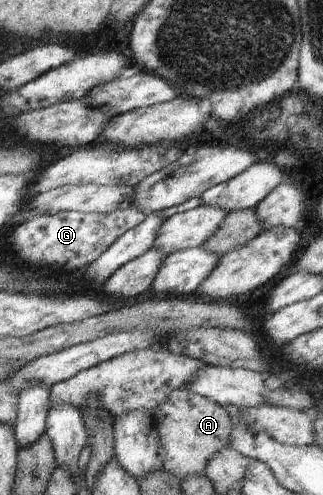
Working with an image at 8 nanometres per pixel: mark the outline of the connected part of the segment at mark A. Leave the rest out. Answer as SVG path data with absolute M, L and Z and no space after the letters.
M184 388L172 390L169 398L154 409L153 419L165 451L163 469L172 472L179 479L194 474L204 476L209 458L231 443L231 419L223 406Z

